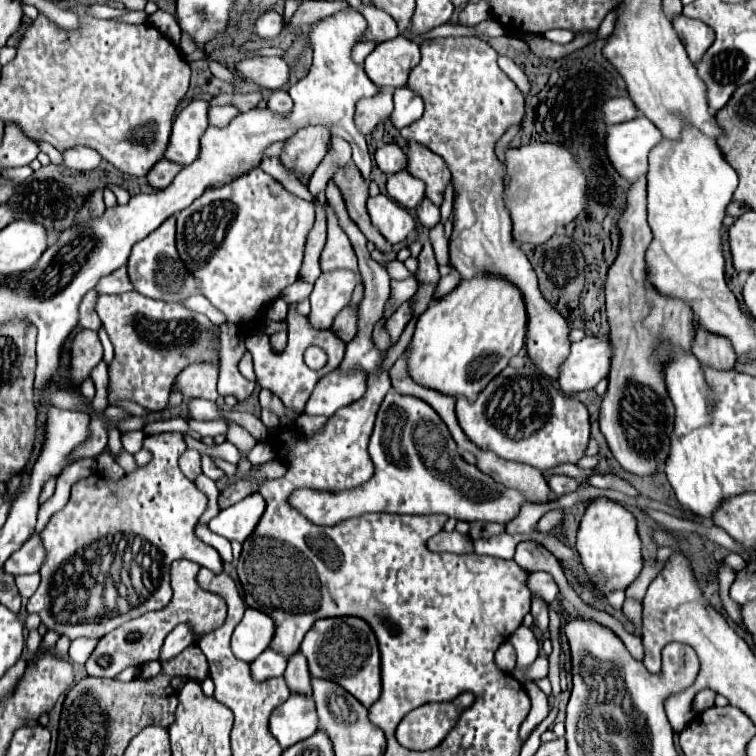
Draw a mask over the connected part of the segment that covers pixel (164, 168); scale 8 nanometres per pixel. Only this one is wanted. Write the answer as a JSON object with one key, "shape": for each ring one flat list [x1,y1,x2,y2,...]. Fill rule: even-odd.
{"shape":[[161,160,159,164,153,166,147,180,153,188,167,188,175,180,175,176,181,172,181,168,183,168,181,164,175,164,171,160]]}

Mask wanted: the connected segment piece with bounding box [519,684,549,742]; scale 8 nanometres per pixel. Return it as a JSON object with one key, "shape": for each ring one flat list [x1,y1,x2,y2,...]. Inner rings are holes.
{"shape":[[525,684,525,690,531,698,531,712,527,716,527,720,521,724,521,730,519,730,519,738,521,742,525,742,529,738,529,734,547,718,549,714,549,702,547,702,547,696,539,690,537,684]]}

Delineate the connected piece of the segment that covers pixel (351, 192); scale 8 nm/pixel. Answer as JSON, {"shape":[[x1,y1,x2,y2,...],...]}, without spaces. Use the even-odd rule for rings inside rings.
{"shape":[[345,164,345,166,337,168,337,172,333,174,333,182,341,190,341,196,347,204,347,212,349,212,351,220,359,226,359,230,365,234,365,238,369,242,373,242,377,246,377,250,381,250,385,254,391,252,389,242,371,224,371,218,369,218,369,212,367,212,367,206,365,206,367,198,369,198,369,184,361,176,359,168,355,168,351,164]]}

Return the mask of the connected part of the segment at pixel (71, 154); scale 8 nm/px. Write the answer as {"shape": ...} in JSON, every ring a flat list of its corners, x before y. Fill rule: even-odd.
{"shape":[[75,146,75,148,69,148,63,152,63,164,73,168,73,170,93,170,101,164,101,156,99,152,95,152,93,148,87,148,87,146]]}

